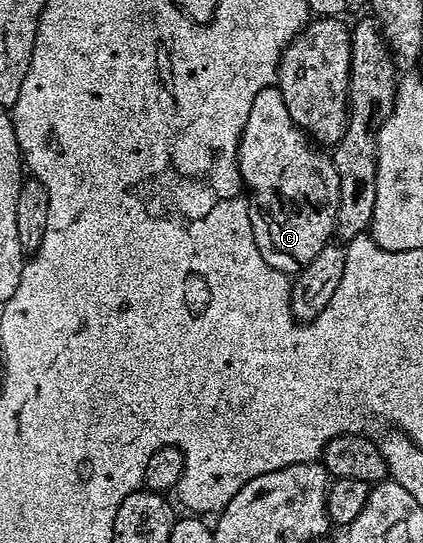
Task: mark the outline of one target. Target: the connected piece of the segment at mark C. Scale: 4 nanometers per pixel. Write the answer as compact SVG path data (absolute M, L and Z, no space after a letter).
M278 87L260 90L260 94L252 98L252 110L248 110L248 122L244 122L236 153L238 169L250 201L250 221L256 246L268 266L287 274L296 274L308 266L308 262L312 262L312 258L316 258L335 235L340 180L333 159L322 152L325 151L315 147L306 133L292 122L292 114L288 114L288 106L284 106L282 91Z

